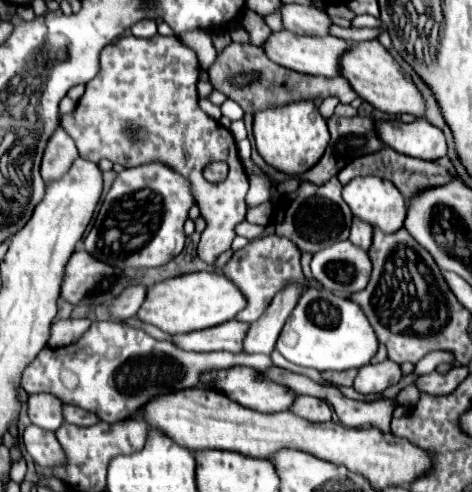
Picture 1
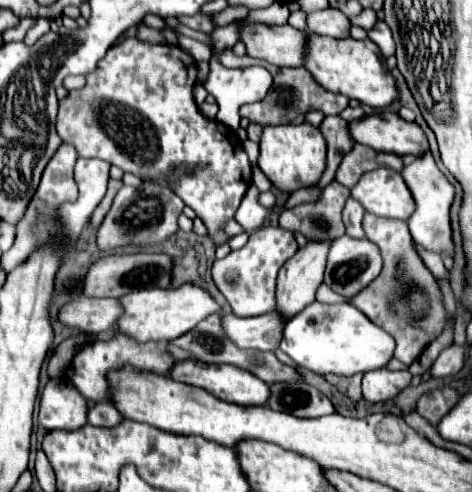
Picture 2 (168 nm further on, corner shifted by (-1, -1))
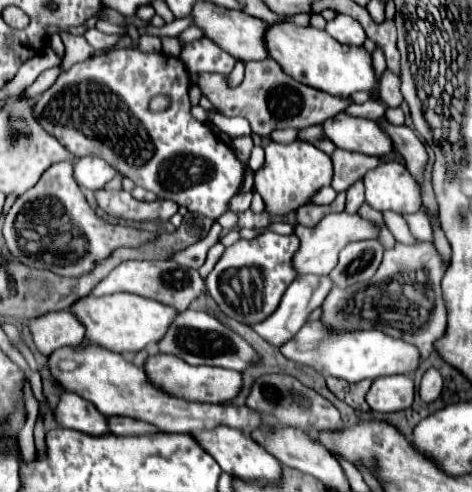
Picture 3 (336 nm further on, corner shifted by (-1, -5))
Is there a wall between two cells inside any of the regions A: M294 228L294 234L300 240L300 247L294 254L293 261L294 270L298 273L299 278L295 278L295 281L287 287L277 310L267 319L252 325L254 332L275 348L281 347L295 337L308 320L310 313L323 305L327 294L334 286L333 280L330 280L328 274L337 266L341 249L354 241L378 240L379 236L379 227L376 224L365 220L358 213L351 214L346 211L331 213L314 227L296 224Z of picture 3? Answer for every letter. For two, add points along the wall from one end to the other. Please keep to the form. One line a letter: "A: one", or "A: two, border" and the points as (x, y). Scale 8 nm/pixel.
A: two, border (327, 275), (308, 273), (299, 277)

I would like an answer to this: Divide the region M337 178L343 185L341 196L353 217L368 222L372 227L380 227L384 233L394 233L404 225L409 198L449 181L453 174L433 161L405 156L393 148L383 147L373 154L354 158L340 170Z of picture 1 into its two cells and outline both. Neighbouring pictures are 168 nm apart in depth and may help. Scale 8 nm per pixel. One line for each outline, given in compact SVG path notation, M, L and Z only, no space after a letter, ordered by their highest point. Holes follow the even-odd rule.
M389 147L380 148L380 150L373 152L373 154L364 154L364 156L354 158L352 162L349 162L340 170L337 178L342 185L345 185L353 178L357 178L357 176L367 175L380 176L380 178L390 180L407 200L418 192L423 192L427 188L443 184L453 178L452 172L449 172L439 164L435 164L433 161L405 156L405 154L400 154L400 152L396 152L396 150Z
M373 175L357 176L343 185L341 196L350 207L353 217L368 222L372 227L380 227L384 233L394 233L404 225L408 200L388 179Z

